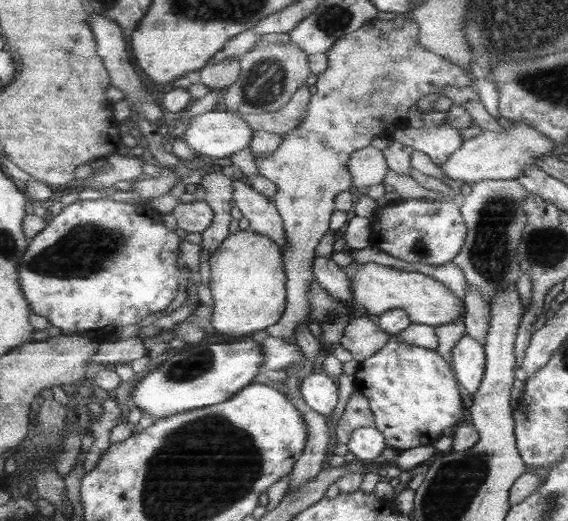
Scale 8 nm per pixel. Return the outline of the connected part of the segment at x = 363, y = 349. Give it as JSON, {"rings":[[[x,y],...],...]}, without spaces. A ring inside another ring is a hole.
{"rings":[[[357,317],[347,328],[342,346],[349,350],[357,361],[362,362],[387,346],[392,338],[389,332],[371,318]]]}

